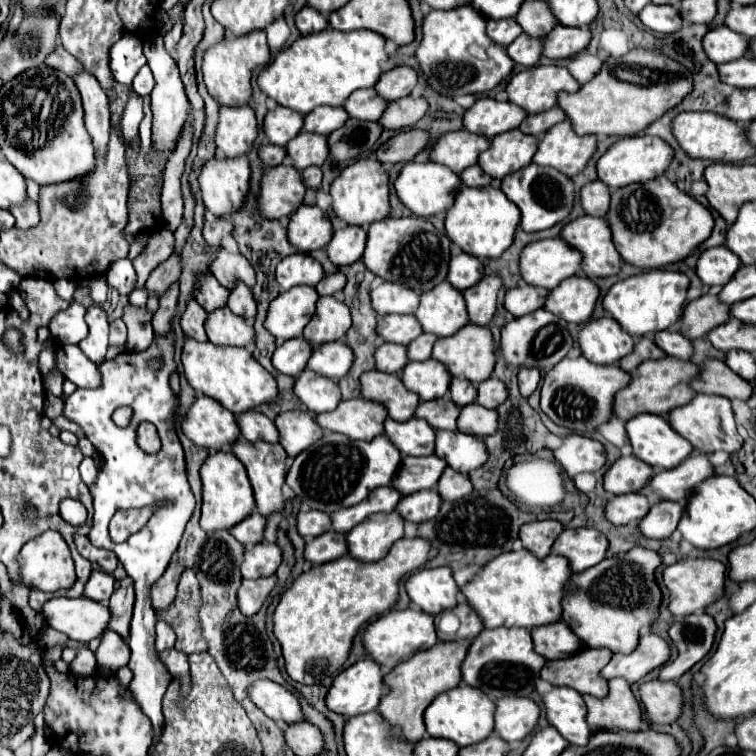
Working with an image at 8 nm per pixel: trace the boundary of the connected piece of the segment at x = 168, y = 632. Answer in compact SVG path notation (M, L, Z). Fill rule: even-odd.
M157 622L157 640L155 640L155 648L157 648L157 652L163 652L163 650L167 650L167 648L173 648L175 646L175 640L177 640L177 636L175 636L175 630L173 630L173 626L169 626L167 622Z

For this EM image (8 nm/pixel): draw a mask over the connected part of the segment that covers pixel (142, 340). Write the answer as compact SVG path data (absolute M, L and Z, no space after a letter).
M127 304L123 308L123 322L127 324L127 350L139 352L145 350L153 342L153 328L151 328L151 312L147 308L137 308Z

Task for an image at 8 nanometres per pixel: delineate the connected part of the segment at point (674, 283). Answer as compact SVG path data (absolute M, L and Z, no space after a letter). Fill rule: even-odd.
M649 270L613 284L607 296L603 298L603 308L611 312L611 316L621 324L625 332L629 332L635 338L641 338L659 330L667 330L681 318L687 300L687 288L689 278L683 272Z

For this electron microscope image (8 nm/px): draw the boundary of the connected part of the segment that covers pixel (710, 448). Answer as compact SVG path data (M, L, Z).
M697 394L687 406L671 410L667 420L683 438L687 438L697 450L701 450L705 454L711 454L711 452L717 452L717 450L737 452L743 446L743 438L737 432L735 416L733 416L733 410L731 410L731 400L725 400L723 396Z

